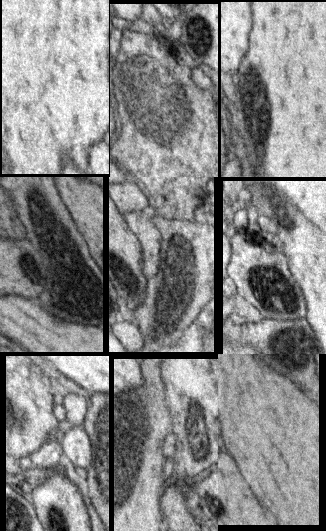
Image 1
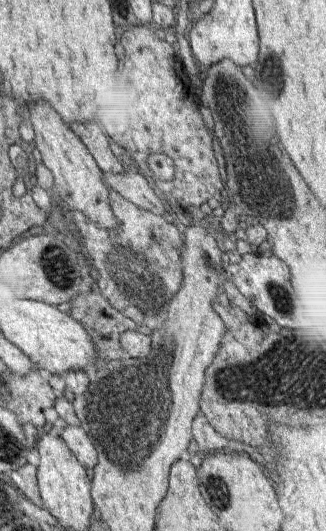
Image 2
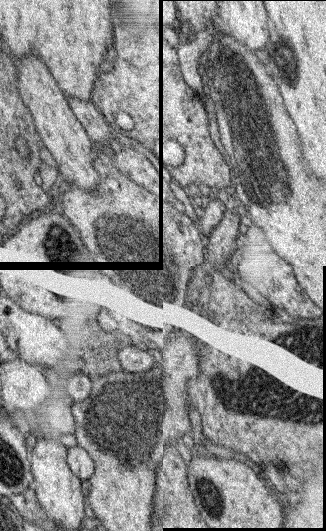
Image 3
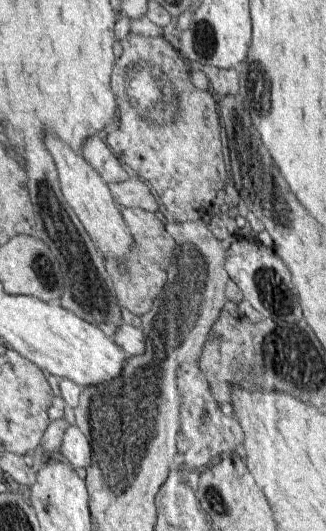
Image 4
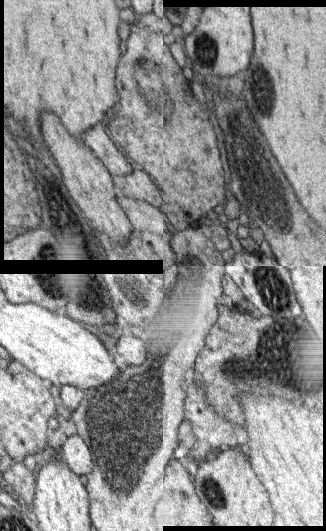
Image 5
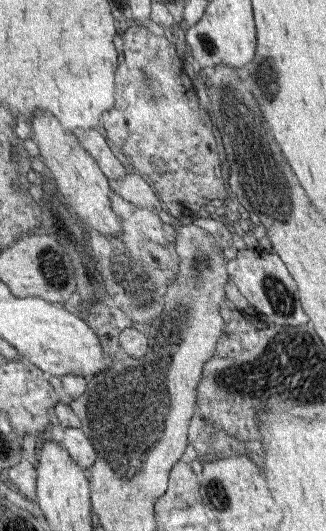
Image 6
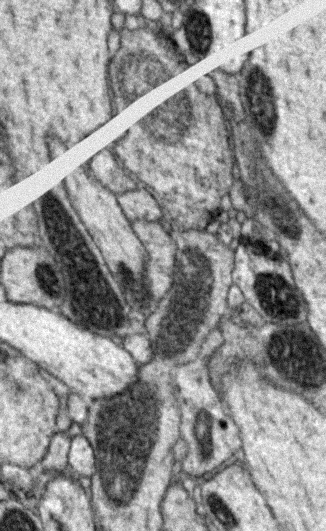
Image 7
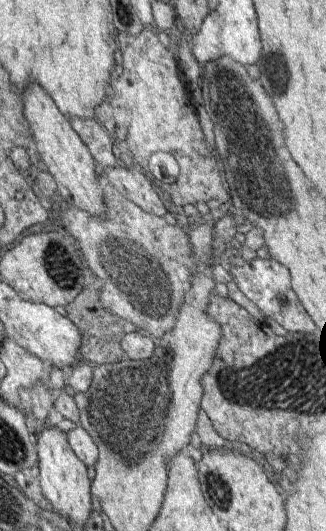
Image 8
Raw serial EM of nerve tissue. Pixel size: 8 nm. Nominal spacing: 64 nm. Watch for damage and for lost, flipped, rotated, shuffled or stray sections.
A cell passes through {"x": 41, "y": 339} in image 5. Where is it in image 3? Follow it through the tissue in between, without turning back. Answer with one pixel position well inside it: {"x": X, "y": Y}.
{"x": 31, "y": 336}

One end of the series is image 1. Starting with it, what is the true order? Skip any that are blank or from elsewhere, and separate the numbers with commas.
1, 7, 4, 5, 6, 2, 8, 3

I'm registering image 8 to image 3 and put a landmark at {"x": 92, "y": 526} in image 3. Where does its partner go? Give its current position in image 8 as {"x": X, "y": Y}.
{"x": 97, "y": 512}

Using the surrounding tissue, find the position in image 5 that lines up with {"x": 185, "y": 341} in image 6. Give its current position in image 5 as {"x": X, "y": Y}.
{"x": 181, "y": 336}

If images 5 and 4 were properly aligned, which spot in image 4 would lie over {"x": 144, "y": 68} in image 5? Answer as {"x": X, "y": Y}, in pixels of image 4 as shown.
{"x": 140, "y": 74}

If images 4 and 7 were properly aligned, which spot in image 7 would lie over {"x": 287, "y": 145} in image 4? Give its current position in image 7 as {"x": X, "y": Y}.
{"x": 296, "y": 156}

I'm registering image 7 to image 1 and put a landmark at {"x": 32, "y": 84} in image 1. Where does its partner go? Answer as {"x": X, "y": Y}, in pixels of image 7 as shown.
{"x": 29, "y": 87}

